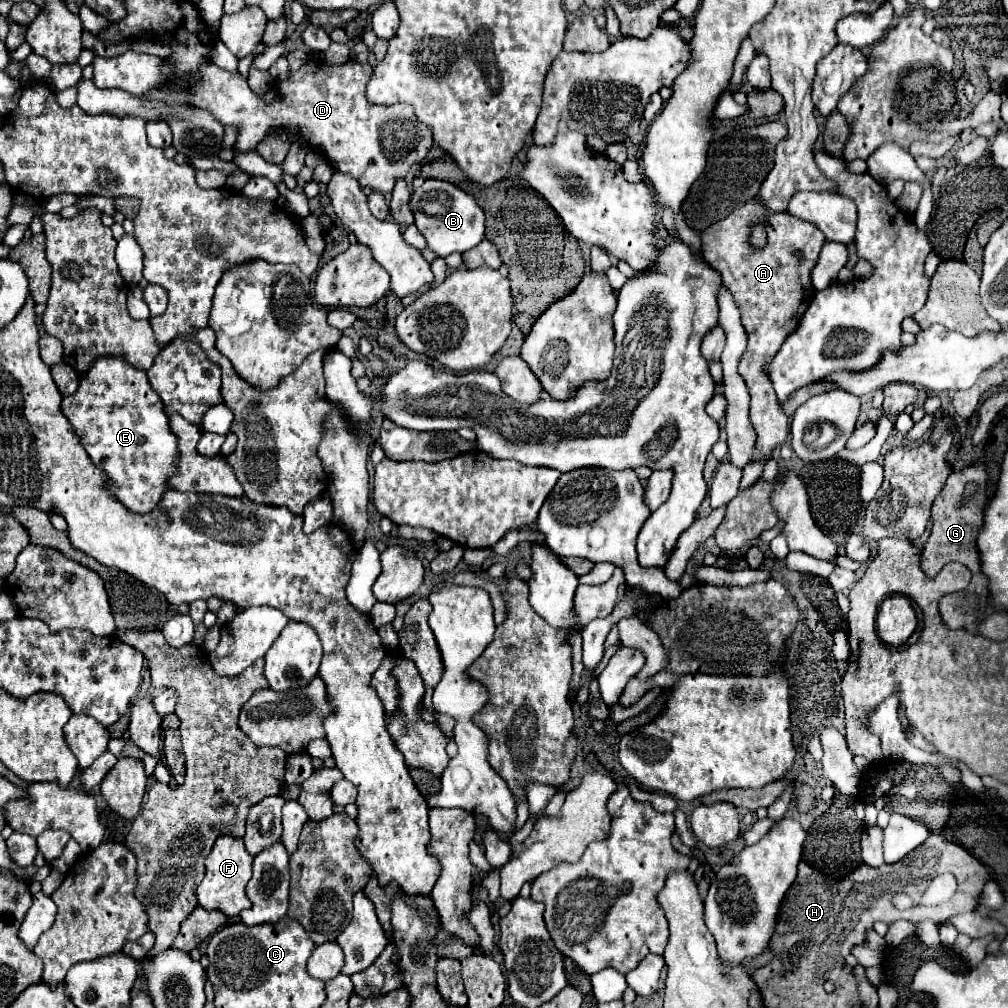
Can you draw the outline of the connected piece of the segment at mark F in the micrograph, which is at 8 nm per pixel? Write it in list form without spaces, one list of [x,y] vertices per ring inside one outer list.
[[[220,836],[206,858],[206,876],[196,890],[198,904],[204,910],[220,910],[226,916],[238,916],[244,908],[250,906],[250,900],[246,898],[244,892],[250,876],[252,876],[252,856],[246,852],[244,842],[240,838]]]

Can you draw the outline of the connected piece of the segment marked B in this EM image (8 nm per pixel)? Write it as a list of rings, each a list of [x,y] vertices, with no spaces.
[[[426,180],[420,188],[412,192],[410,210],[414,214],[414,224],[436,256],[446,258],[452,252],[466,252],[474,248],[484,238],[484,212],[476,200],[460,190],[458,186],[444,180]]]

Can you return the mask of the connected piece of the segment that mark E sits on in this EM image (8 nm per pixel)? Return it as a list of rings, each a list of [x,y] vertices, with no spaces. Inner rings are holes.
[[[104,354],[100,358],[94,358],[90,368],[86,372],[78,372],[78,376],[78,390],[70,396],[64,396],[62,400],[64,416],[70,420],[74,432],[80,436],[84,450],[88,452],[94,466],[104,472],[104,486],[108,488],[108,492],[134,514],[152,512],[170,490],[168,482],[172,476],[178,474],[180,460],[178,438],[170,428],[164,402],[160,402],[160,396],[152,390],[146,370],[132,366],[124,356]]]

